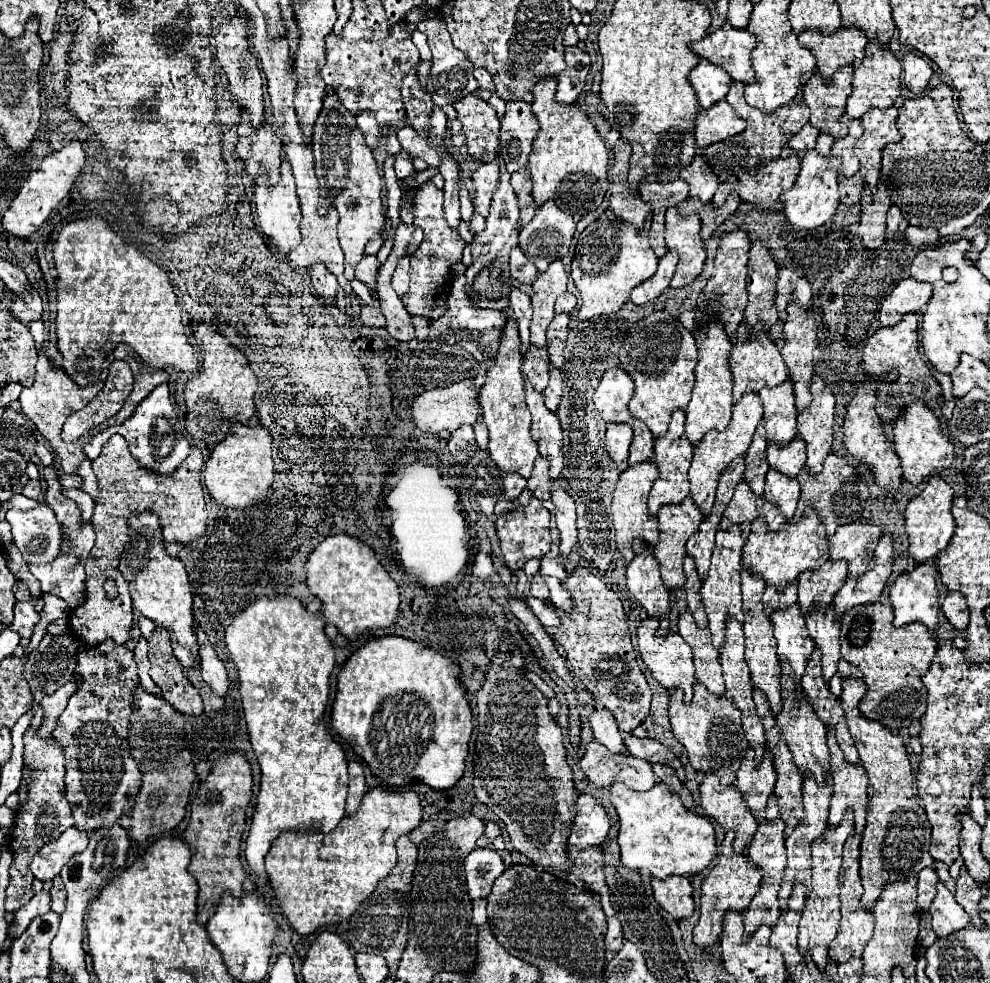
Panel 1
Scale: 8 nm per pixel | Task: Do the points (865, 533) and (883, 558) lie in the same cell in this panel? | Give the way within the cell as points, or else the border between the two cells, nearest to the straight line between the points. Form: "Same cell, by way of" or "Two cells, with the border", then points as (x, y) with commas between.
Two cells, with the border (848, 577), (859, 578), (861, 574), (867, 571), (869, 562), (883, 532)

